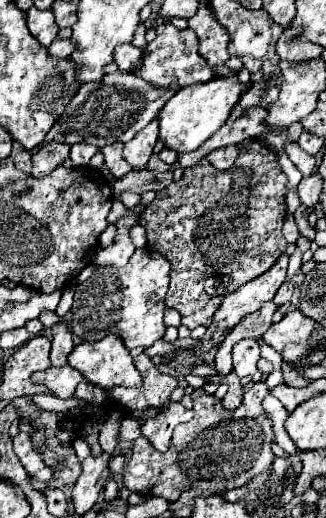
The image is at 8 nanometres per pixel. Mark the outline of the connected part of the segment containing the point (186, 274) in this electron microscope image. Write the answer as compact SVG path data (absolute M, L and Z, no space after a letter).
M257 139L245 141L243 147L245 149L241 155L227 171L215 169L207 159L195 167L185 169L183 177L161 189L153 203L149 203L141 213L139 223L147 229L149 239L147 249L167 255L171 263L171 285L165 303L167 307L173 307L181 313L181 323L189 329L195 329L199 325L209 327L215 311L223 303L223 297L269 271L287 247L287 241L281 233L287 217L287 177L279 167L277 155L265 149Z

